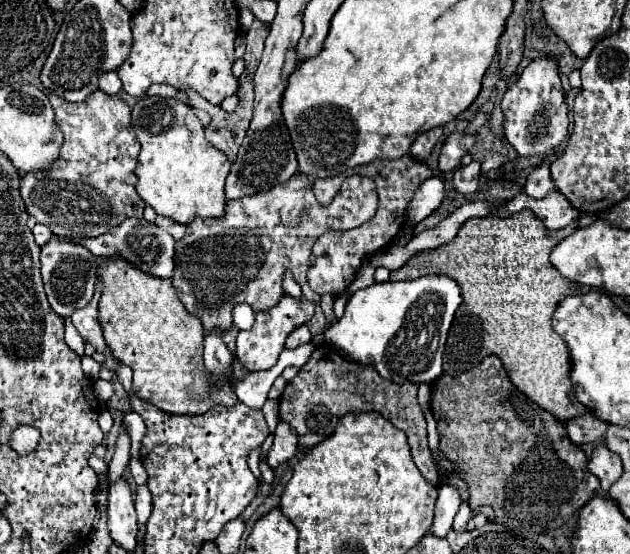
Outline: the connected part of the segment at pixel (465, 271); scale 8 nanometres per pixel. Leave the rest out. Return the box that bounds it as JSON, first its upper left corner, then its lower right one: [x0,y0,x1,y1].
[389,211,600,423]

